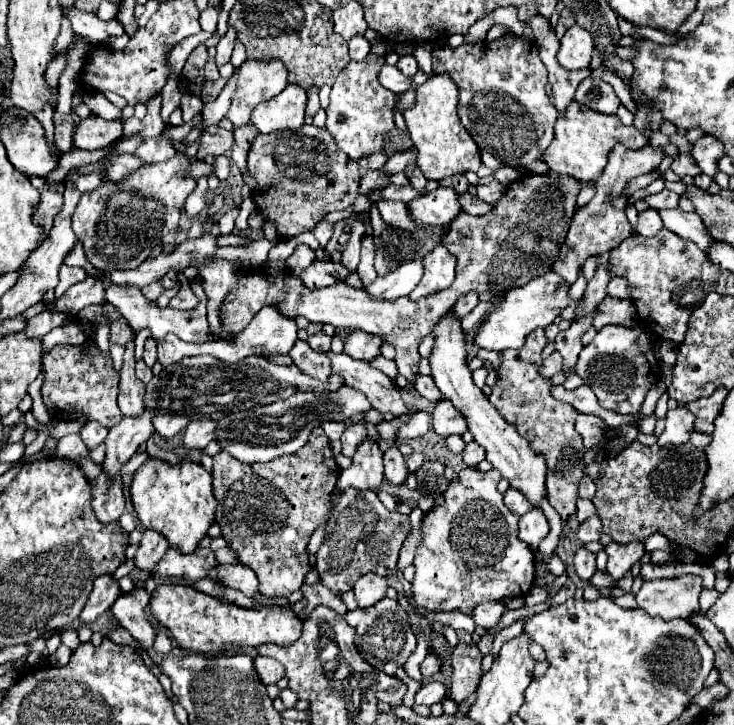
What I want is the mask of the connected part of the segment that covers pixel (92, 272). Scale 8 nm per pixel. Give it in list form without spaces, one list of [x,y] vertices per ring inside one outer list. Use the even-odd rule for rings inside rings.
[[[80,241],[76,242],[72,254],[68,254],[68,262],[64,262],[64,264],[68,264],[68,266],[80,266],[80,268],[84,268],[88,272],[88,276],[100,276],[100,278],[104,278],[104,274],[100,274],[100,270],[92,268],[90,262],[84,258],[84,251]]]

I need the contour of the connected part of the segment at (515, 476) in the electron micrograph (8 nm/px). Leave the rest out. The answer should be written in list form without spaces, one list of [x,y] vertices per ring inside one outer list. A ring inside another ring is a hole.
[[[440,318],[440,322],[434,326],[436,344],[432,348],[430,356],[430,368],[432,378],[446,400],[450,400],[468,422],[468,430],[474,434],[474,440],[486,450],[486,460],[510,482],[512,488],[520,490],[534,508],[540,508],[542,500],[546,498],[546,460],[540,452],[532,450],[530,442],[518,432],[514,424],[510,424],[488,400],[488,396],[474,384],[472,372],[466,364],[466,352],[464,352],[464,334],[460,328],[460,322],[456,318]]]

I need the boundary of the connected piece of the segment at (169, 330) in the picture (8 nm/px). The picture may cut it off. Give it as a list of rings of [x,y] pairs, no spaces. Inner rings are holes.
[[[104,280],[106,284],[106,300],[116,306],[116,310],[128,320],[128,324],[132,326],[132,330],[144,330],[148,328],[152,332],[152,338],[154,340],[164,340],[166,334],[176,334],[178,338],[186,340],[186,342],[212,342],[216,340],[214,334],[210,334],[210,326],[208,326],[208,320],[206,320],[206,303],[208,301],[203,287],[196,284],[191,284],[192,291],[197,295],[200,302],[194,310],[188,310],[188,312],[180,312],[180,310],[174,310],[174,308],[158,308],[156,302],[148,300],[142,296],[140,290],[136,290],[136,286],[114,286]]]

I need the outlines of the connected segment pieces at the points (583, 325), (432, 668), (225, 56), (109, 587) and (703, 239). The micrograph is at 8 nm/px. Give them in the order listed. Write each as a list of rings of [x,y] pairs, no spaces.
[[[598,306],[588,316],[576,320],[568,330],[564,330],[564,332],[560,332],[556,336],[556,350],[564,358],[564,372],[568,372],[572,366],[576,366],[576,358],[578,358],[578,354],[582,350],[582,340],[580,338],[592,326],[596,312],[598,312]]]
[[[428,654],[428,656],[424,658],[424,662],[420,664],[420,672],[422,672],[424,678],[434,676],[438,670],[440,670],[440,660],[438,660],[438,656],[434,656],[434,654]]]
[[[228,28],[228,32],[220,38],[220,42],[218,42],[218,46],[216,46],[218,54],[216,54],[214,62],[216,62],[218,68],[222,68],[226,62],[230,62],[232,48],[234,48],[234,40],[236,40],[236,30],[234,30],[234,28]]]
[[[100,576],[94,582],[94,588],[90,592],[90,598],[80,614],[82,624],[94,624],[102,612],[106,612],[118,598],[120,588],[118,582],[112,576]]]
[[[680,208],[674,210],[660,210],[660,216],[664,218],[664,226],[678,234],[684,240],[692,240],[700,250],[710,250],[716,240],[708,234],[704,222],[696,212],[682,212]]]

